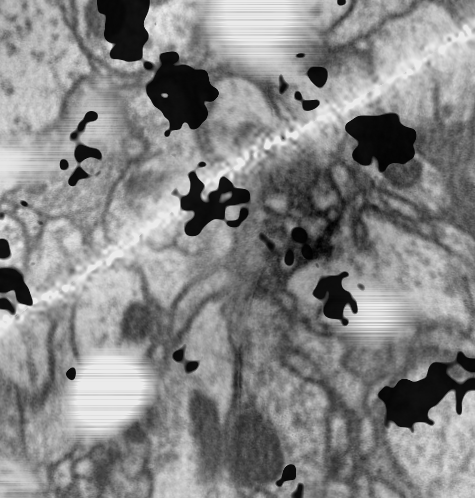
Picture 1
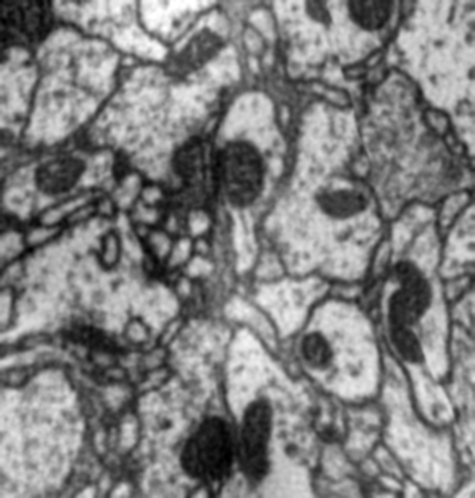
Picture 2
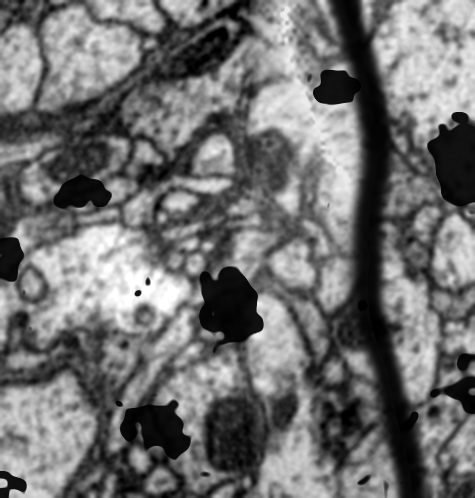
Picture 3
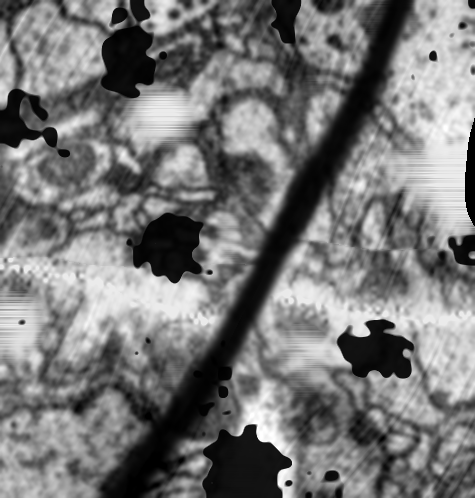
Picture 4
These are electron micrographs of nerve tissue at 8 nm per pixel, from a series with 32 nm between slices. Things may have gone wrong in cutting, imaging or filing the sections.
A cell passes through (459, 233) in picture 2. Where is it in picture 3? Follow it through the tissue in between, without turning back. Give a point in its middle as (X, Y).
(460, 256)

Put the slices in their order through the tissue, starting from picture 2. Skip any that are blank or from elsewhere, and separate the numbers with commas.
2, 1, 3, 4

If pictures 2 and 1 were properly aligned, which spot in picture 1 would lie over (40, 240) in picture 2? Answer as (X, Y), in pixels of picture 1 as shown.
(425, 234)

